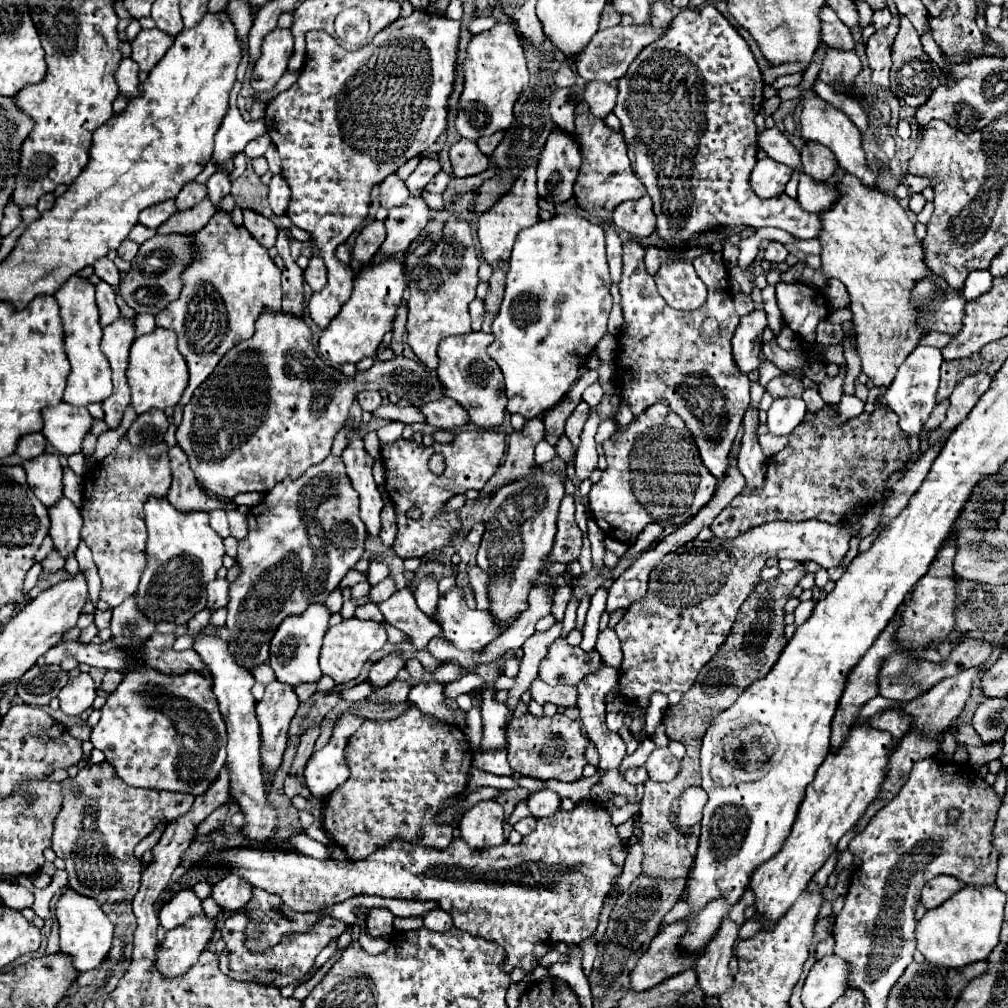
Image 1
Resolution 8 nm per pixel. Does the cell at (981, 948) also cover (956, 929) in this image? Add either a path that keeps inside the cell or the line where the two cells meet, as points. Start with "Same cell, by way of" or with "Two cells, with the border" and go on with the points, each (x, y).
Same cell, by way of (970, 932)

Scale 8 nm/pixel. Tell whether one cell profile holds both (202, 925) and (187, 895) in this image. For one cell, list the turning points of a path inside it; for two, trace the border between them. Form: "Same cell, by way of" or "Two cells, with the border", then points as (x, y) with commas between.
Two cells, with the border (168, 931), (172, 931), (174, 928), (184, 925), (185, 923), (187, 923), (189, 919), (191, 919), (192, 916), (200, 915), (201, 913), (203, 913)

